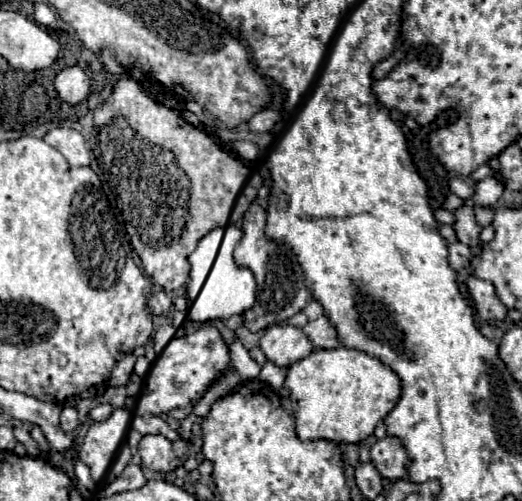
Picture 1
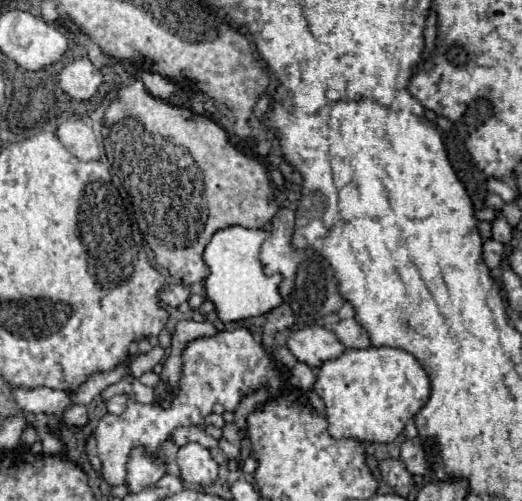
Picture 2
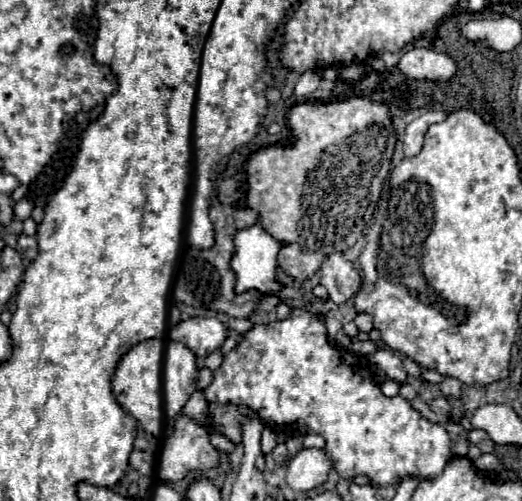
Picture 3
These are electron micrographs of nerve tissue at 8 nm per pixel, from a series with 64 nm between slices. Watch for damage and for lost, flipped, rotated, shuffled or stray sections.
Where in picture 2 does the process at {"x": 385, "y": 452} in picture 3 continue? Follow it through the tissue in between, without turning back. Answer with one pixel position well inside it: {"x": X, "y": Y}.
{"x": 218, "y": 370}

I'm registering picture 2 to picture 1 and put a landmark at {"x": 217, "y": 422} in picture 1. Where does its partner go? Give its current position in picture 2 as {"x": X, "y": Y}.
{"x": 253, "y": 425}

